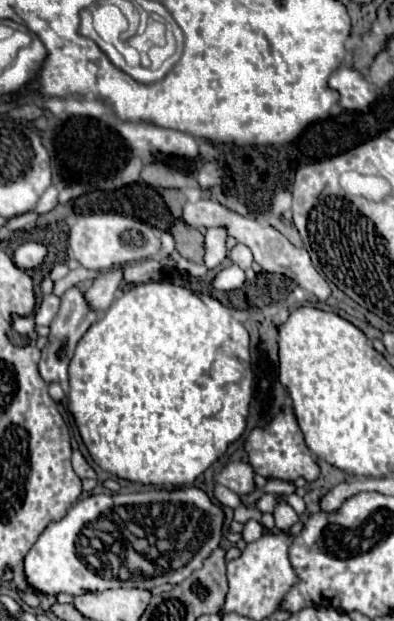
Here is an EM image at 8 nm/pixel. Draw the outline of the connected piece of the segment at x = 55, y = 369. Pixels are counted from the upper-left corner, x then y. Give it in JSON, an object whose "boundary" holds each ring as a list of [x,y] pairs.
{"boundary":[[[69,288],[69,290],[61,296],[61,308],[59,308],[57,316],[55,316],[53,322],[51,322],[49,342],[47,342],[47,346],[41,350],[39,374],[41,374],[41,378],[43,378],[47,384],[67,380],[67,366],[69,366],[69,360],[73,358],[75,346],[77,346],[77,342],[83,338],[83,334],[89,330],[89,326],[91,326],[93,322],[97,322],[97,314],[87,308],[83,294],[81,294],[77,288]]]}

